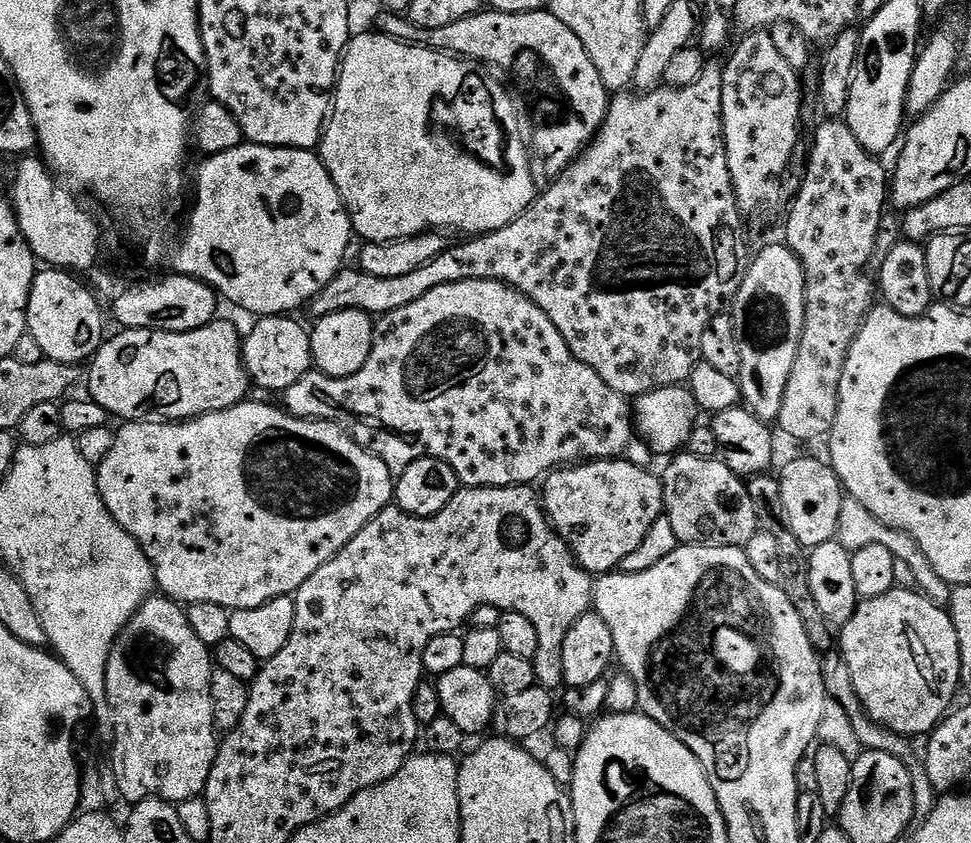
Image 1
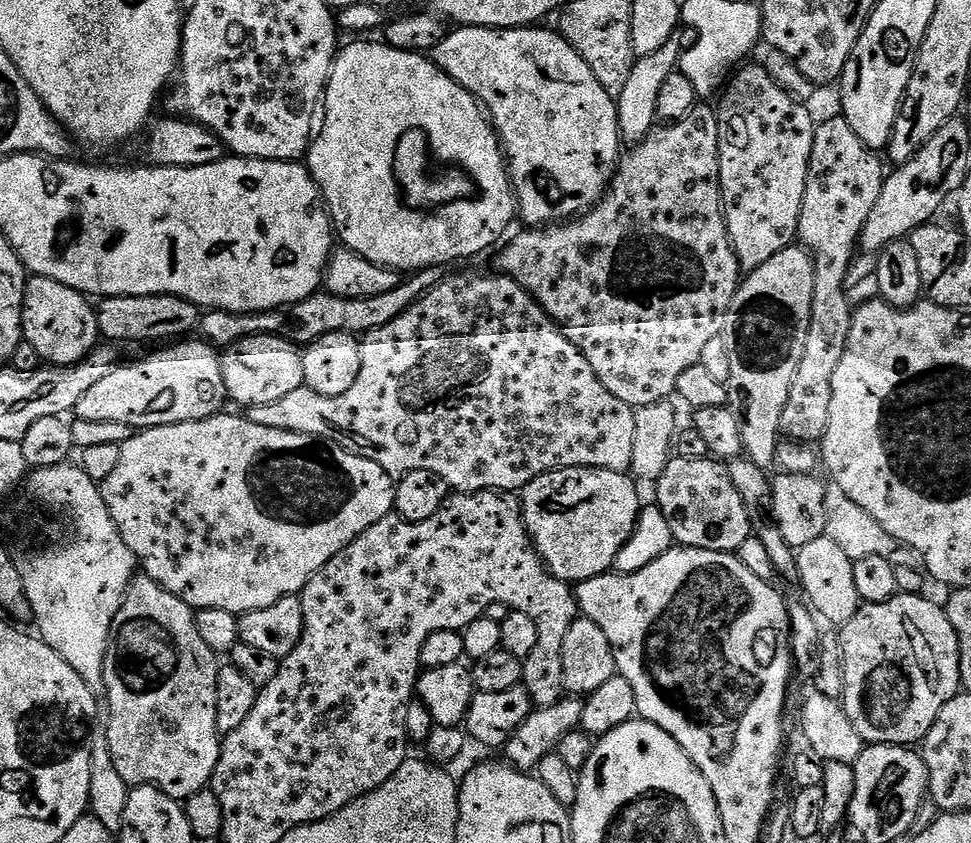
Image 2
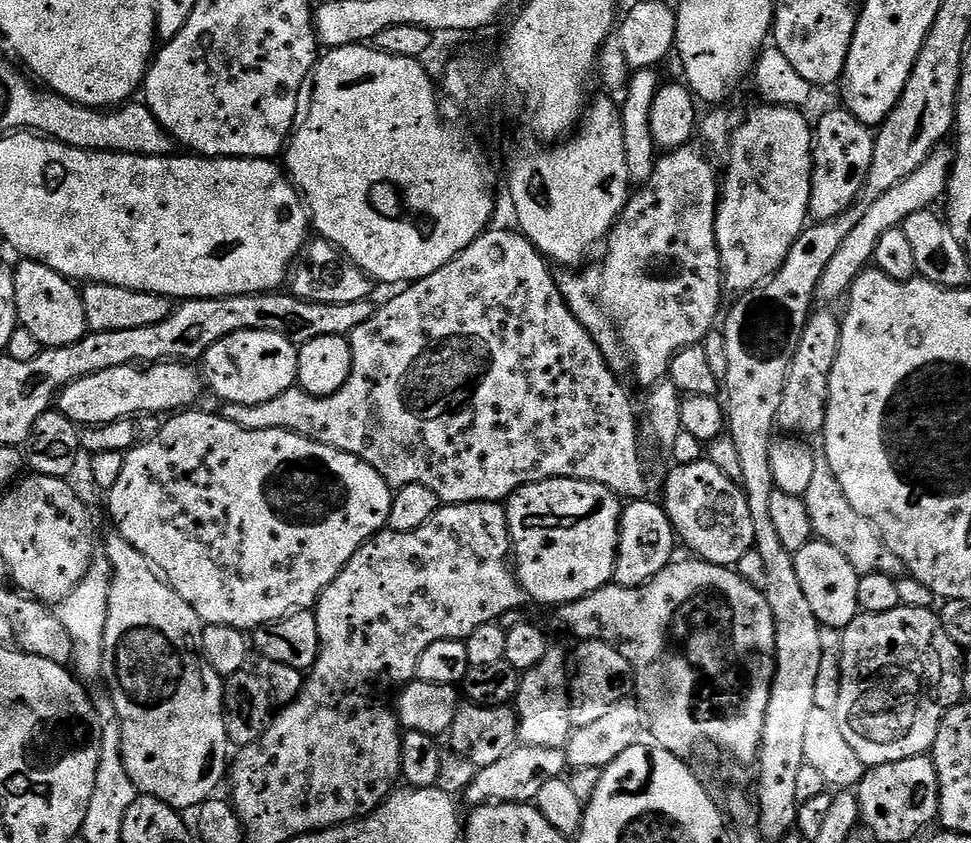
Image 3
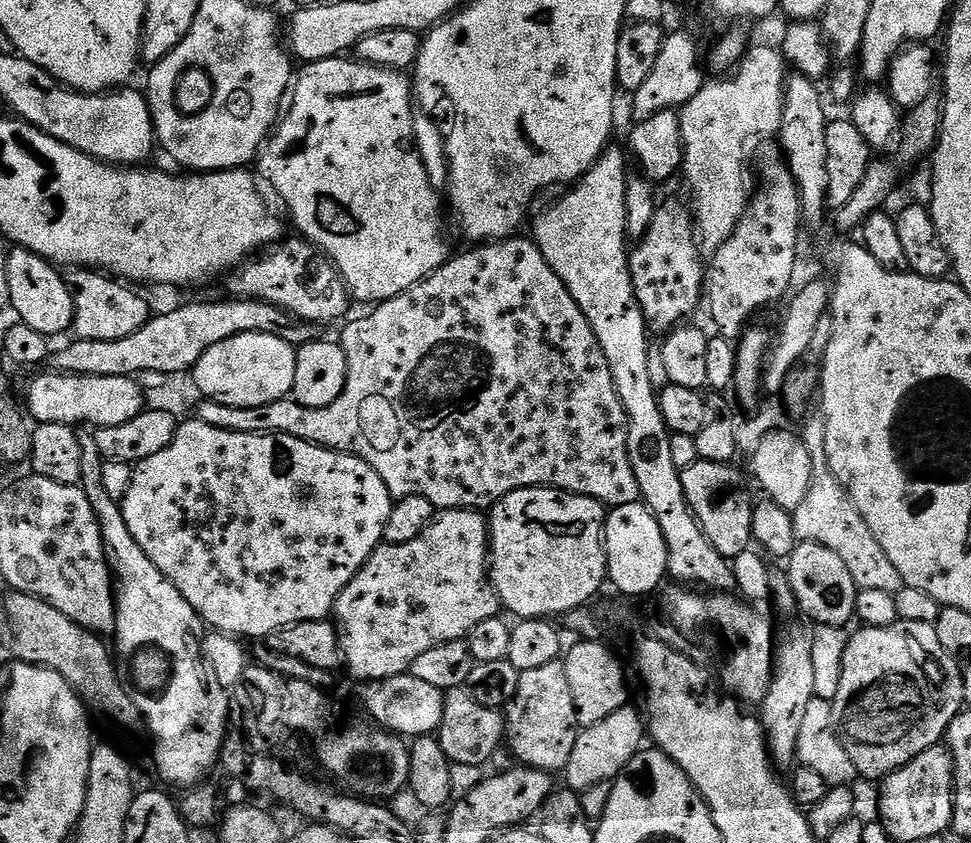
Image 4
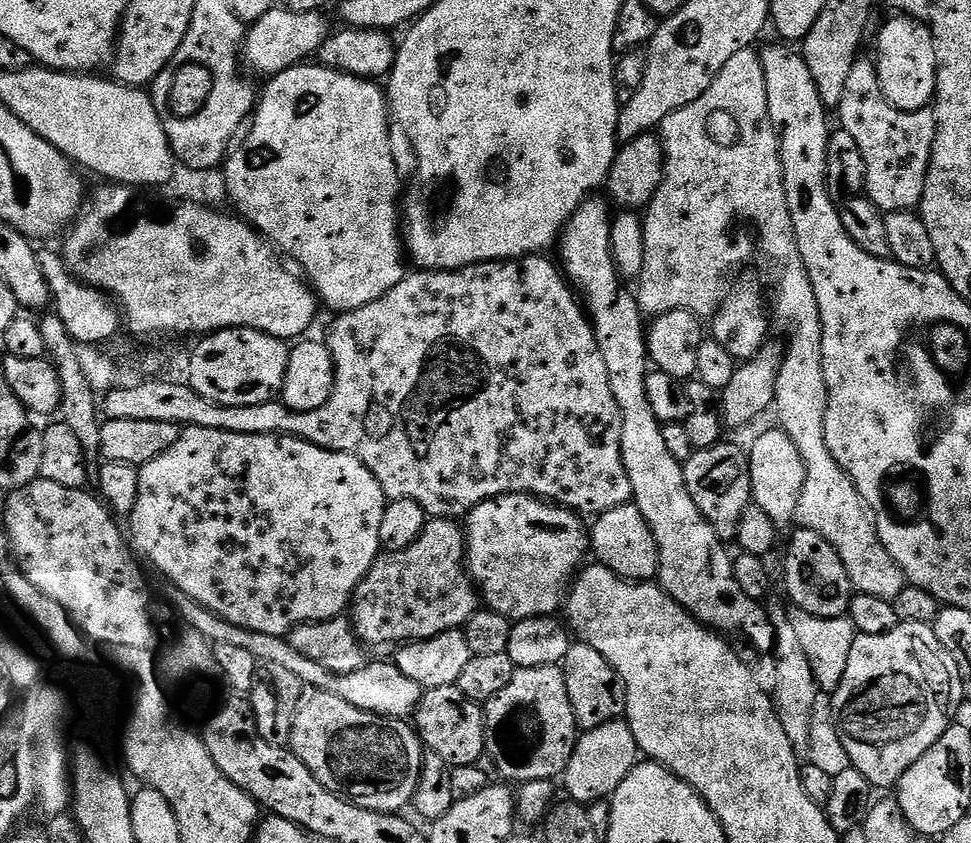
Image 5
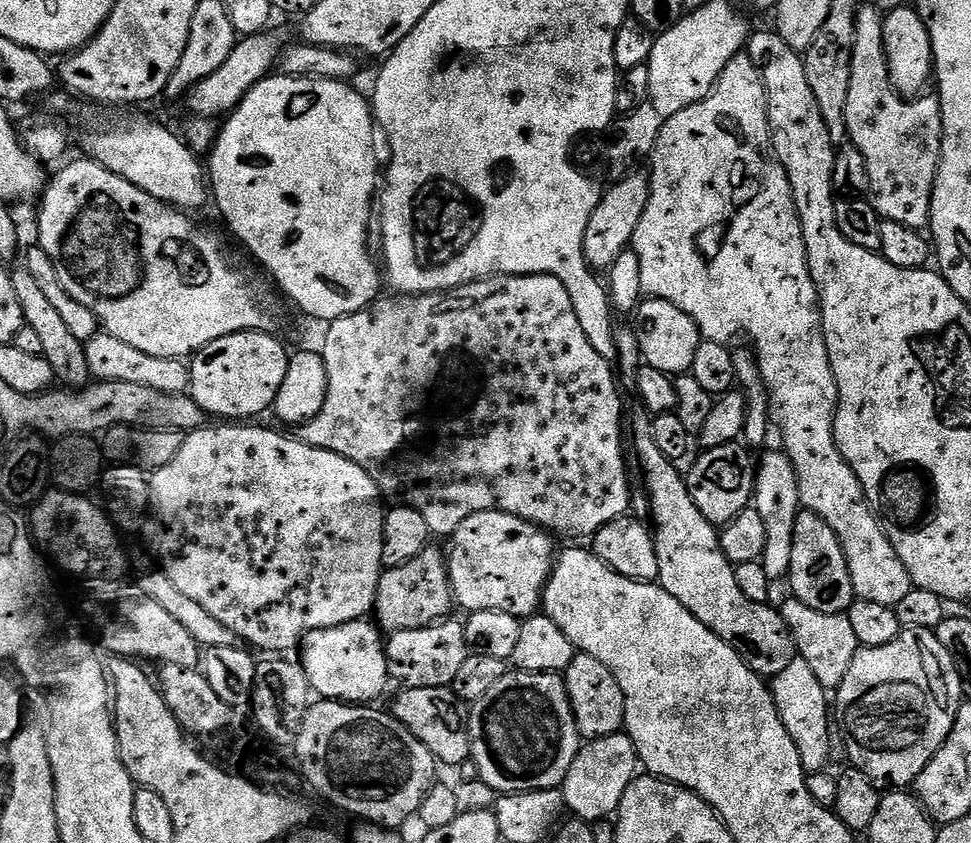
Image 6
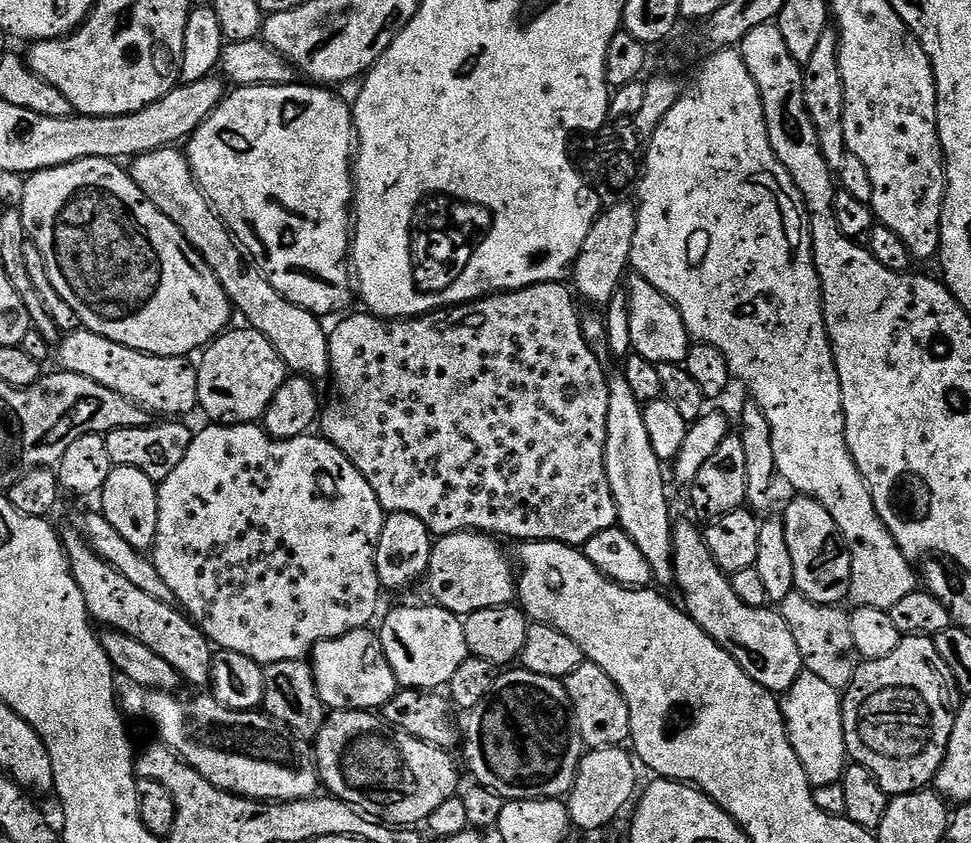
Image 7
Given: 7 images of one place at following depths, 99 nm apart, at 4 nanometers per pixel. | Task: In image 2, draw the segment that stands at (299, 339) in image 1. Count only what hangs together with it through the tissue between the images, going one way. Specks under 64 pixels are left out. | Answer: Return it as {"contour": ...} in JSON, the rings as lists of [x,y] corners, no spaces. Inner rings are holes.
{"contour":[[[244,336],[223,349],[220,365],[228,396],[250,409],[276,402],[290,390],[305,387],[303,361],[301,349],[280,336]]]}

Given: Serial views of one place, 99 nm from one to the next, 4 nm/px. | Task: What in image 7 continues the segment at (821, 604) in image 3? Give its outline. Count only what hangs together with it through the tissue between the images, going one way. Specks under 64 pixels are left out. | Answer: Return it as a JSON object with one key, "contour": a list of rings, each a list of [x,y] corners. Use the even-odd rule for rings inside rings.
{"contour":[[[799,494],[791,497],[788,509],[782,513],[786,543],[794,564],[795,591],[819,604],[839,605],[849,599],[851,555],[844,544],[834,518],[816,500]]]}

